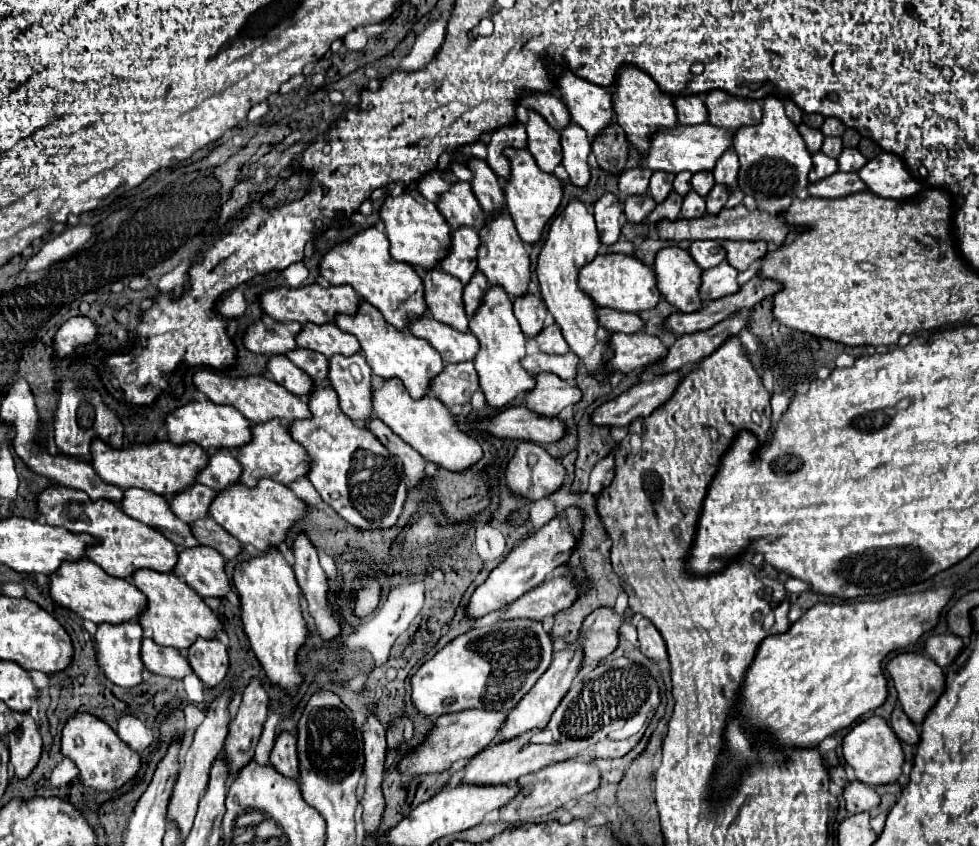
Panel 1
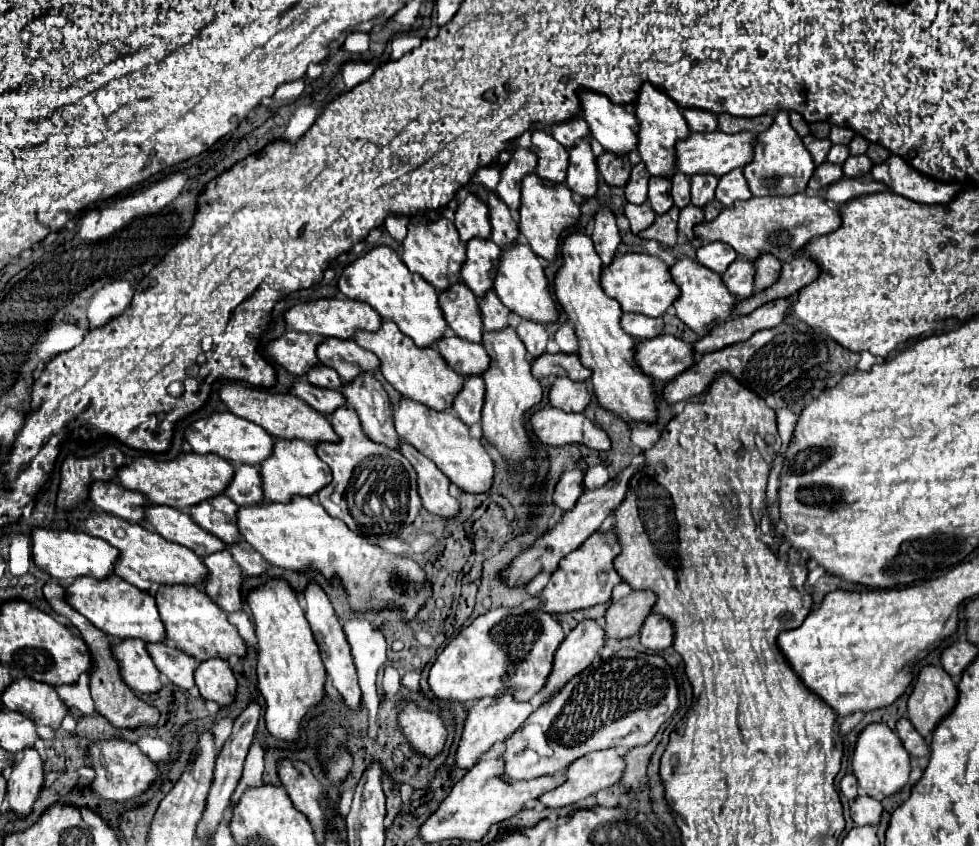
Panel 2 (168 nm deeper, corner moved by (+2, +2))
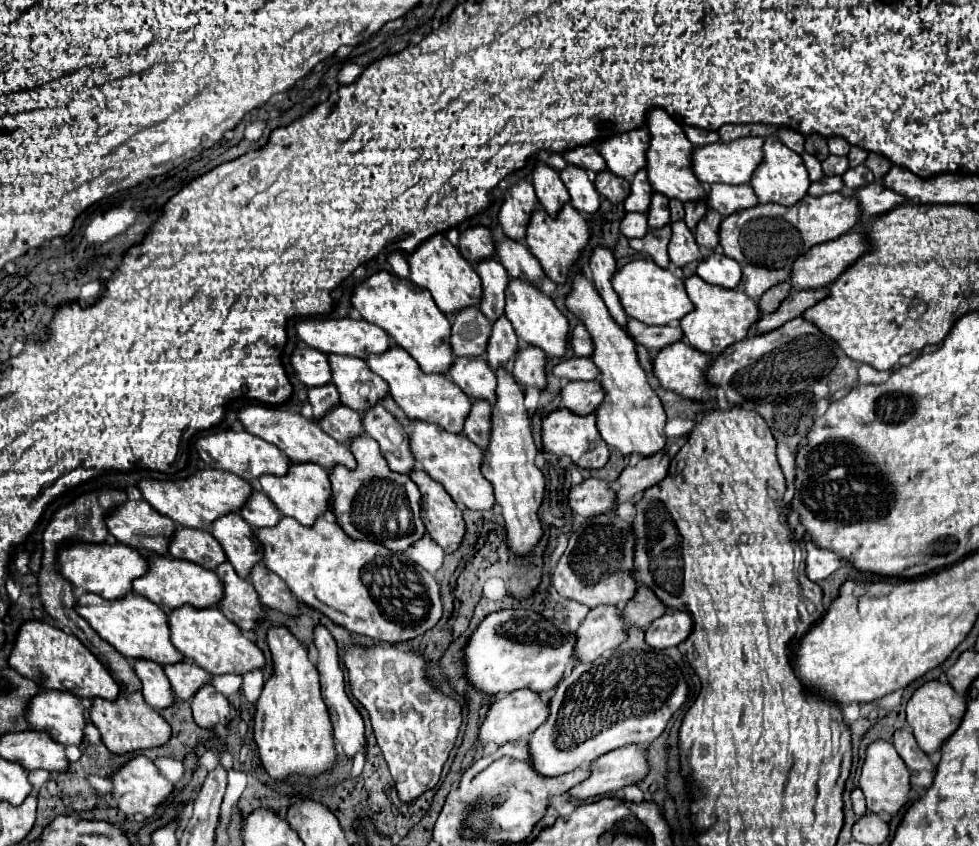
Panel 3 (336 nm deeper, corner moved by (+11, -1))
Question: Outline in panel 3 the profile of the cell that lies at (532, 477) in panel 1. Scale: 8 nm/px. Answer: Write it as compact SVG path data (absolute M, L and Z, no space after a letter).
M584 479L580 485L572 485L568 491L568 507L574 515L600 515L612 511L614 493L612 487L600 479Z

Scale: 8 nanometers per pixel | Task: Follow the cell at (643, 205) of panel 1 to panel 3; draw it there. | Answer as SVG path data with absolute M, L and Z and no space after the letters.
M626 213L622 223L620 223L620 231L632 239L632 237L644 237L644 233L648 231L648 219L644 213Z

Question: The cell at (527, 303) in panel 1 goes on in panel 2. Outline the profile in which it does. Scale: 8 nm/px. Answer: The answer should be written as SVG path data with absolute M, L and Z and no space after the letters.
M521 320L519 328L517 328L517 334L519 334L521 342L525 344L527 354L529 354L531 360L539 358L545 352L545 346L547 346L547 340L549 340L549 334L547 334L545 326Z

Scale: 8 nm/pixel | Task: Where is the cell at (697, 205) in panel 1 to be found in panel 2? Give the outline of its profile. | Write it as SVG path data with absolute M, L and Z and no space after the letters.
M687 206L681 210L681 216L679 216L679 232L695 244L695 234L693 234L693 228L697 224L703 222L703 210L697 208L697 206Z

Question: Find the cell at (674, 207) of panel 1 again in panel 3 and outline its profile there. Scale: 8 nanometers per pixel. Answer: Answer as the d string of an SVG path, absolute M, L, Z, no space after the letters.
M664 225L660 229L648 229L648 233L640 239L630 239L630 247L642 253L648 253L654 257L656 265L668 267L668 241L670 241L670 225Z

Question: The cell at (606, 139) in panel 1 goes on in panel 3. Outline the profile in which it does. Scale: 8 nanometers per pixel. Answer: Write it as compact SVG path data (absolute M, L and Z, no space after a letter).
M604 169L596 175L596 181L594 181L598 193L602 197L606 197L608 201L612 203L622 203L624 197L628 197L628 189L630 189L630 183L622 177L616 177L612 171Z

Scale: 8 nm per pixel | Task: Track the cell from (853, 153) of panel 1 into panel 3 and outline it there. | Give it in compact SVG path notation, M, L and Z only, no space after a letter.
M858 165L858 167L850 167L842 175L842 179L844 179L844 185L848 189L858 189L858 187L864 187L864 185L872 183L874 181L874 175L872 175L872 171L866 169L866 165Z

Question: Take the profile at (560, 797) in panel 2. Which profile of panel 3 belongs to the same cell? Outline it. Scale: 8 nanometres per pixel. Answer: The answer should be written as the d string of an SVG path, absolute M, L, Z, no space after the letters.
M626 745L604 753L590 763L590 777L574 785L568 795L572 799L590 799L618 791L626 785L638 783L648 773L644 749L638 745Z

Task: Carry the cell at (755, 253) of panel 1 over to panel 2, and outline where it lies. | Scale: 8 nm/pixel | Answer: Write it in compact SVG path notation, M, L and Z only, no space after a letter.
M763 254L759 260L755 260L755 268L757 268L755 292L767 290L773 282L777 282L777 278L781 274L781 262L771 254Z

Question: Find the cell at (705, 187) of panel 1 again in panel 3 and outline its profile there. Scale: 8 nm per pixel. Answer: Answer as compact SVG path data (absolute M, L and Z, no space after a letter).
M688 201L688 203L684 203L684 209L686 209L684 221L686 221L686 225L694 231L696 225L698 225L698 221L700 221L700 219L704 217L704 213L708 211L708 207L706 207L704 201Z

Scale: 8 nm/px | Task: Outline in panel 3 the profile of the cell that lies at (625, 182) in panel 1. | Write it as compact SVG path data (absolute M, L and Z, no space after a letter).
M640 169L634 179L632 179L632 189L630 195L624 201L624 209L626 211L638 211L638 213L646 213L648 205L650 205L650 195L652 195L652 187L648 185L648 177L646 177L646 169Z

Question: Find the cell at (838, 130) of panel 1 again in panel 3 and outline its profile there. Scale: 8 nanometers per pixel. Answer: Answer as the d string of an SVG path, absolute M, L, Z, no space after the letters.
M830 137L828 147L830 147L832 155L846 155L850 149L850 143L844 137Z

